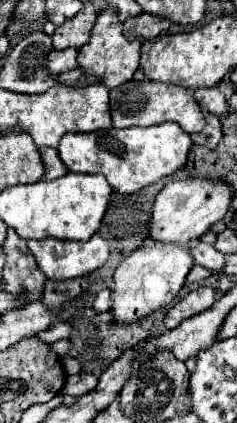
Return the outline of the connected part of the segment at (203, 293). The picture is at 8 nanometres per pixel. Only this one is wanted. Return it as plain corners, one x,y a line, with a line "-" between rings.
200,287
192,293
188,293
186,297
180,299
180,303
176,303
164,317
164,325
166,329
174,329
178,327
184,319
196,315
196,313
202,313
206,309
210,309
210,305
216,301
216,295
214,295
214,289
212,287

